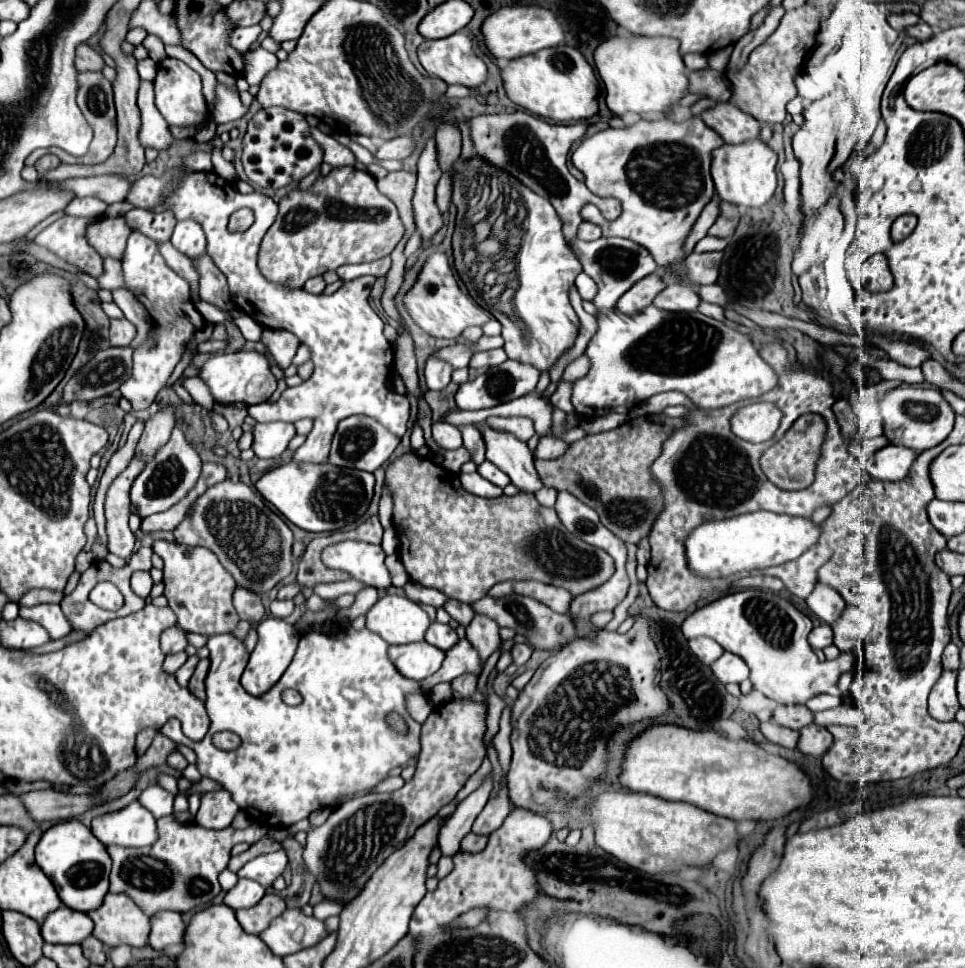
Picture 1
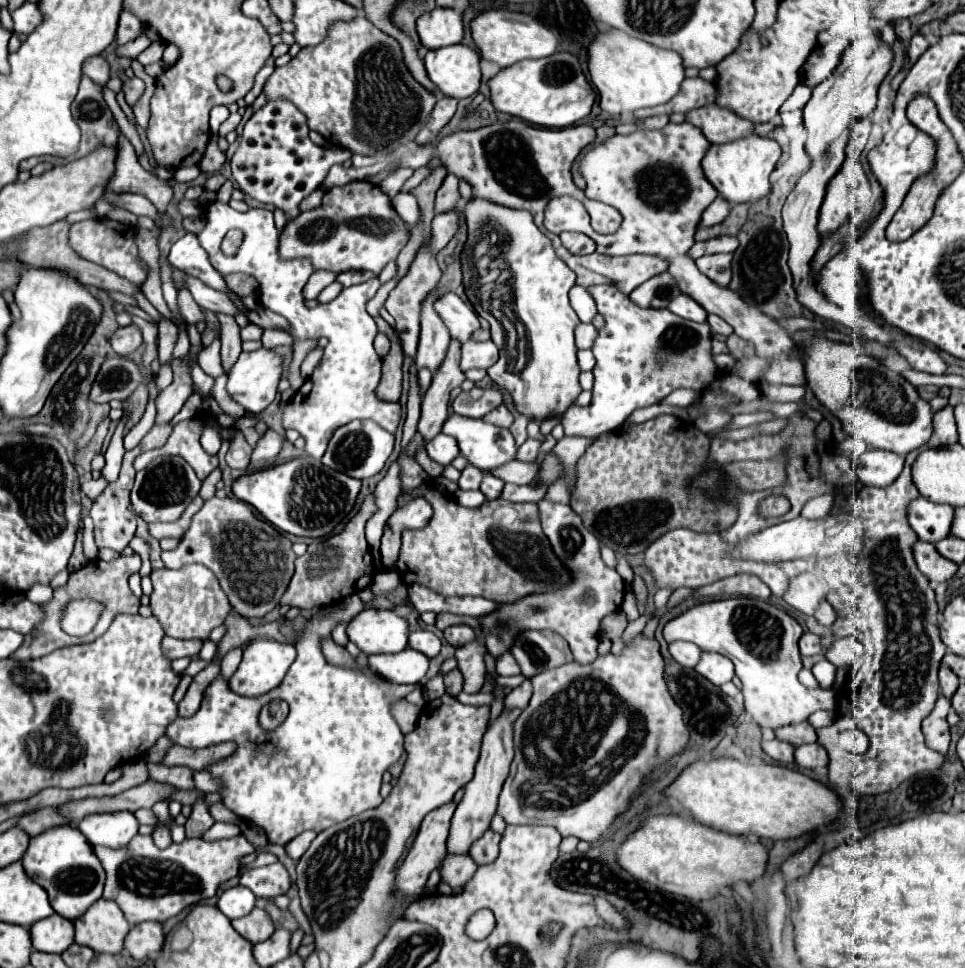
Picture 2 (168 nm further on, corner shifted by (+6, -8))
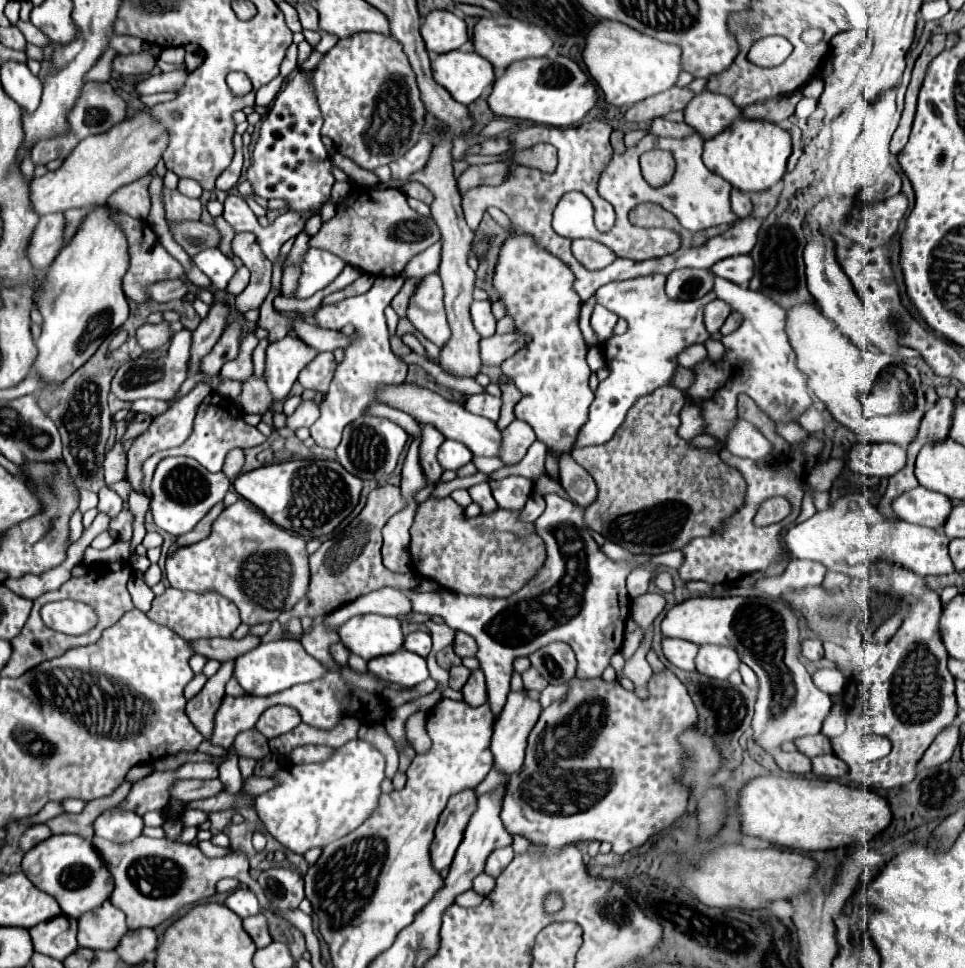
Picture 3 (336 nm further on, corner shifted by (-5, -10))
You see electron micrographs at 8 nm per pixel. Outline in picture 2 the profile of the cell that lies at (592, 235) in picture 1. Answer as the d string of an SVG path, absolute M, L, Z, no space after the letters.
M562 232L560 238L562 238L562 244L564 244L572 254L592 254L592 252L596 250L594 240L590 240L586 234Z

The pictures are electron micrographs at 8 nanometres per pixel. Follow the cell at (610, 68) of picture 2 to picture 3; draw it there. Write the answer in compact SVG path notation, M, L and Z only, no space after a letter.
M599 20L587 34L583 48L583 62L603 90L605 102L613 106L633 106L649 96L655 96L663 90L669 90L679 72L679 54L681 48L675 44L659 42L647 34L639 34L629 26L623 26L615 20Z

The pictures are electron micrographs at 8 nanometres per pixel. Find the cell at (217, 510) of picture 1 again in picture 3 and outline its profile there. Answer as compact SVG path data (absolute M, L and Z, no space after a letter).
M237 500L233 506L225 508L219 518L213 522L211 534L191 546L179 548L173 558L167 560L167 580L177 590L187 592L217 592L231 600L241 614L243 624L261 624L261 622L273 622L277 616L285 610L291 610L299 600L305 598L309 590L309 554L305 548L305 538L297 536L289 530L279 528L273 524L259 508L255 508L247 500Z

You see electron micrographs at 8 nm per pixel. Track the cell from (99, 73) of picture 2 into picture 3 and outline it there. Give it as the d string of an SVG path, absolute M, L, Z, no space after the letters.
M141 50L137 54L129 56L115 56L113 60L113 70L117 70L121 76L143 76L149 74L155 68L157 58L149 50Z

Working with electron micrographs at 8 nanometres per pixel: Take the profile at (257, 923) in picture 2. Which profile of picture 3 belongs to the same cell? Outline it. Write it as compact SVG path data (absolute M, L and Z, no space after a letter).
M259 912L259 914L255 914L255 916L249 916L249 918L245 918L243 920L243 928L247 930L247 934L253 938L253 942L255 942L255 946L257 948L265 948L265 946L269 946L273 940L271 940L271 934L269 934L269 930L267 930L267 920L265 920L265 916Z

